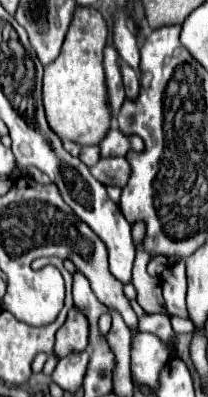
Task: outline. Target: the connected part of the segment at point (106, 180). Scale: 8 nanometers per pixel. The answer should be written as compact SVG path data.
M104 157L90 171L100 183L116 187L124 187L130 177L130 165L124 157Z

